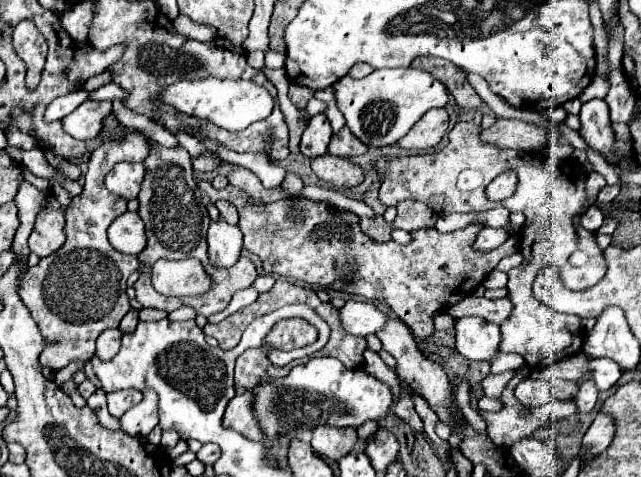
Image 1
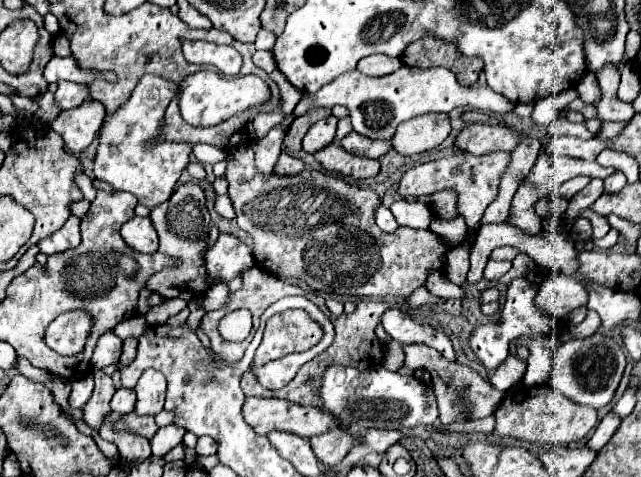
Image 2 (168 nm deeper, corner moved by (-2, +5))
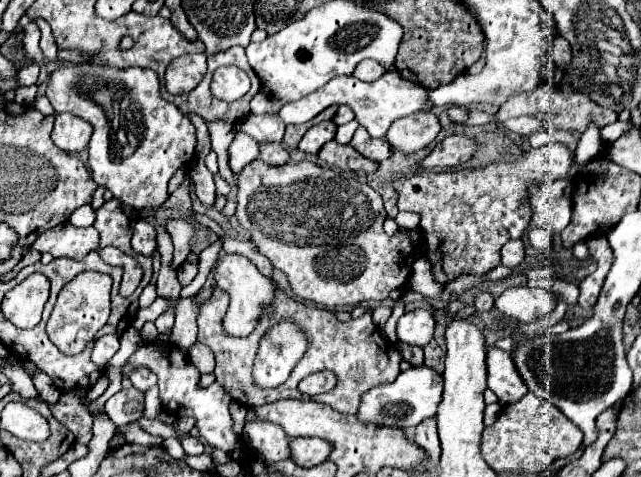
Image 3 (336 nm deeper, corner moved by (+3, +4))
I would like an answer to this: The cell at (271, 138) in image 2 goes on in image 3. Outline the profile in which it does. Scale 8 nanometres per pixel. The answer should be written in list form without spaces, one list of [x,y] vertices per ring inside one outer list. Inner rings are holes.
[[[249,113],[235,127],[237,131],[249,133],[257,141],[281,141],[285,135],[285,123],[279,115],[253,115]]]

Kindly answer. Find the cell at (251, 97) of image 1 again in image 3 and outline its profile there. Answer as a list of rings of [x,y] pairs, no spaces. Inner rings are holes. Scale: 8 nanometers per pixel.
[[[75,63],[57,67],[47,81],[47,99],[57,113],[77,115],[93,125],[93,137],[89,141],[89,171],[97,185],[107,187],[117,201],[139,209],[157,209],[167,199],[167,183],[177,169],[189,167],[195,159],[195,127],[179,111],[175,103],[169,103],[159,93],[159,79],[155,71],[141,67],[111,67],[97,63]]]

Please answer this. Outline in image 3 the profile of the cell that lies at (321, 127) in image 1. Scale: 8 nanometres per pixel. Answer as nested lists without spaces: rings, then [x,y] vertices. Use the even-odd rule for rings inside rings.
[[[323,121],[323,123],[311,127],[303,135],[303,139],[299,143],[299,149],[305,151],[305,153],[311,153],[311,155],[317,155],[327,141],[335,139],[335,129],[337,129],[337,125],[333,121]]]

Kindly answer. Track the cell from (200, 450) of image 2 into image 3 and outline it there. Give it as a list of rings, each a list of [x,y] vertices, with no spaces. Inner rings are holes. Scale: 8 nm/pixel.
[[[183,437],[181,439],[181,447],[187,455],[201,455],[205,453],[205,447],[195,439],[195,437]]]

